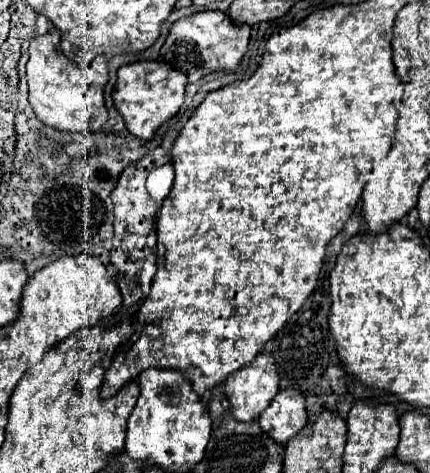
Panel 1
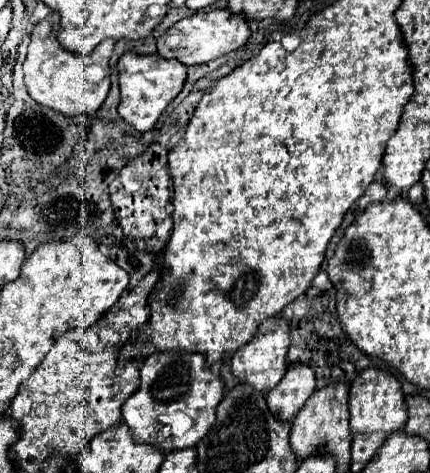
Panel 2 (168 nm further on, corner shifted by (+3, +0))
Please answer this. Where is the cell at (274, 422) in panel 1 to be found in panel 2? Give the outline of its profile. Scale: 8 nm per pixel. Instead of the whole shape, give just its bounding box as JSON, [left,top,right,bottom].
[266,363,314,421]

